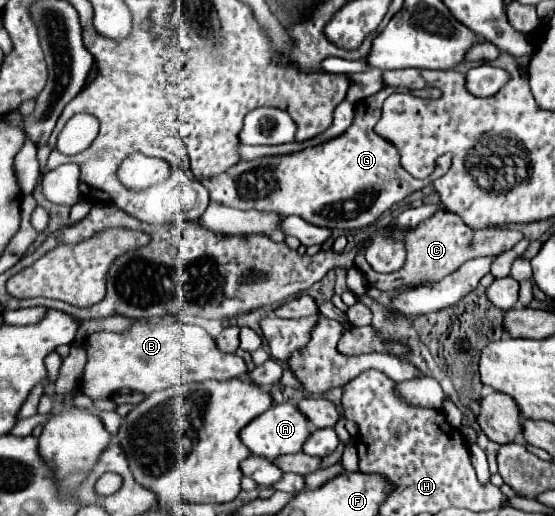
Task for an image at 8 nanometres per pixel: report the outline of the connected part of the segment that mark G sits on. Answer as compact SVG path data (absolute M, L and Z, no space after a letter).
M386 87L378 95L372 95L370 99L358 103L352 127L332 141L292 155L242 161L230 167L226 173L208 179L204 185L210 189L210 197L216 203L234 209L300 215L304 221L328 229L352 231L372 225L384 211L404 201L410 193L424 189L434 179L442 177L452 163L450 153L442 155L436 163L434 173L422 181L414 179L402 169L398 149L374 133L374 125L380 119L382 103L390 93L392 87Z

